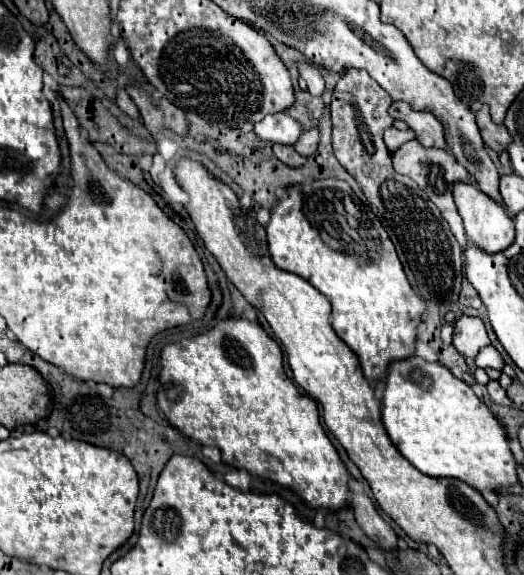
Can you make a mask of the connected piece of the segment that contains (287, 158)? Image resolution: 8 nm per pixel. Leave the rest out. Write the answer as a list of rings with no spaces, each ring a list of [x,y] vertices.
[[[274,145],[274,155],[288,167],[302,167],[306,163],[306,157],[298,155],[294,147],[288,147],[288,145]]]

